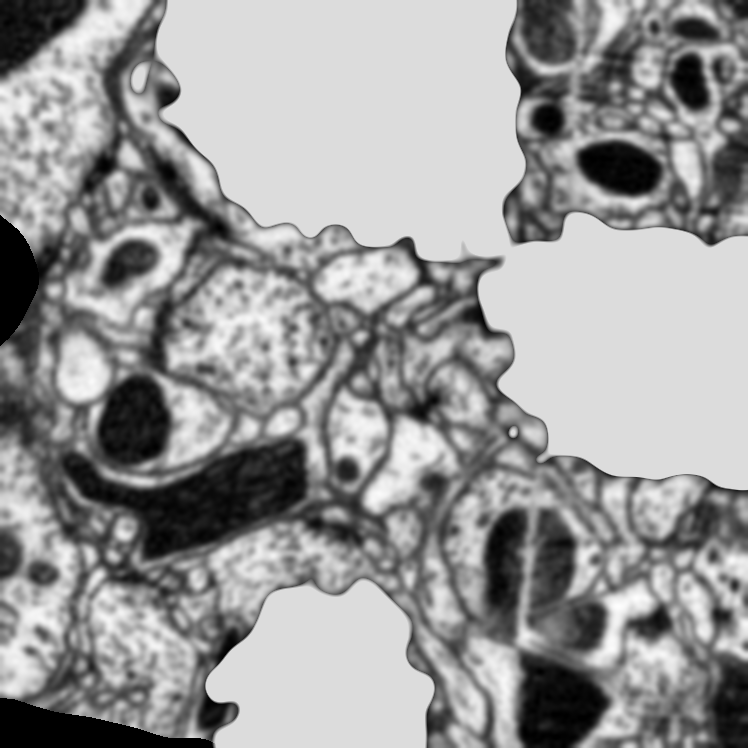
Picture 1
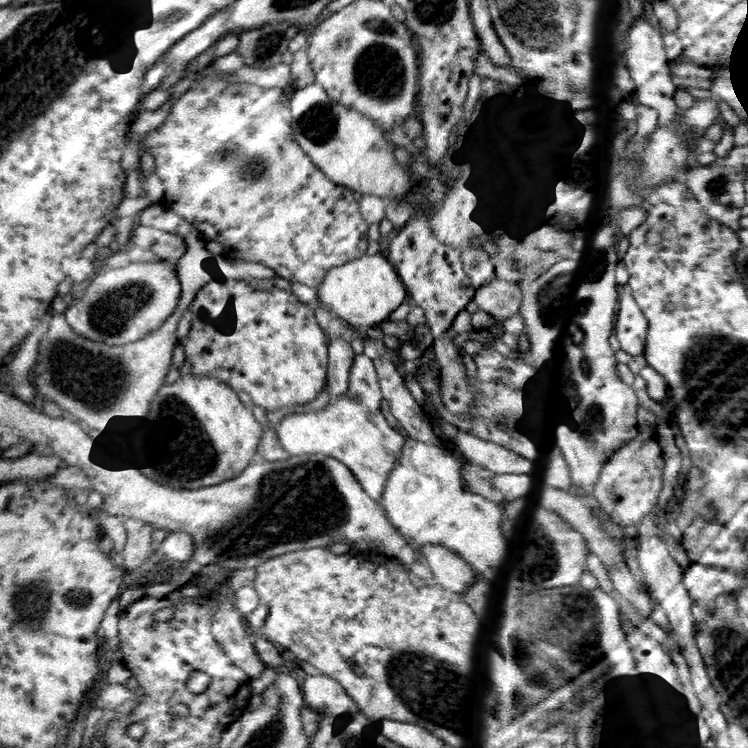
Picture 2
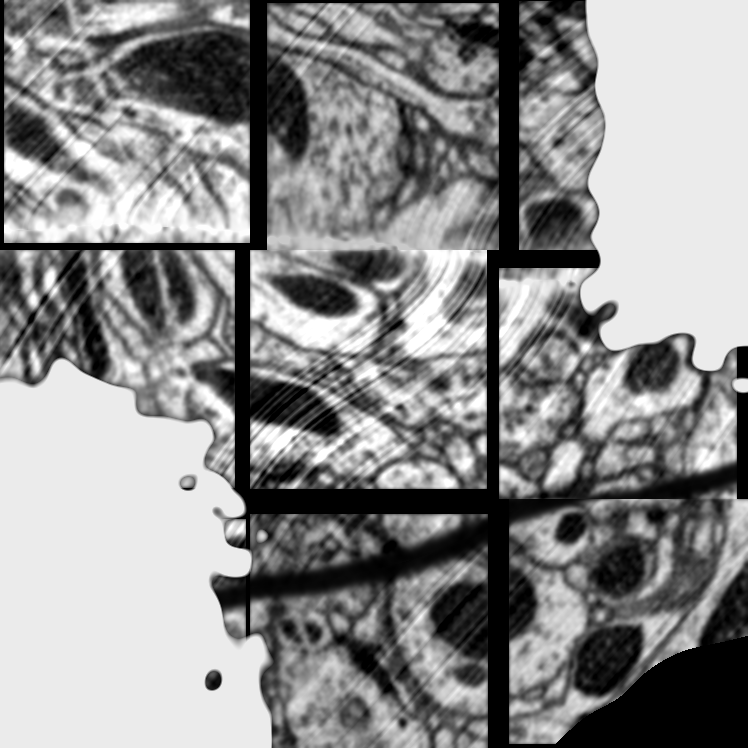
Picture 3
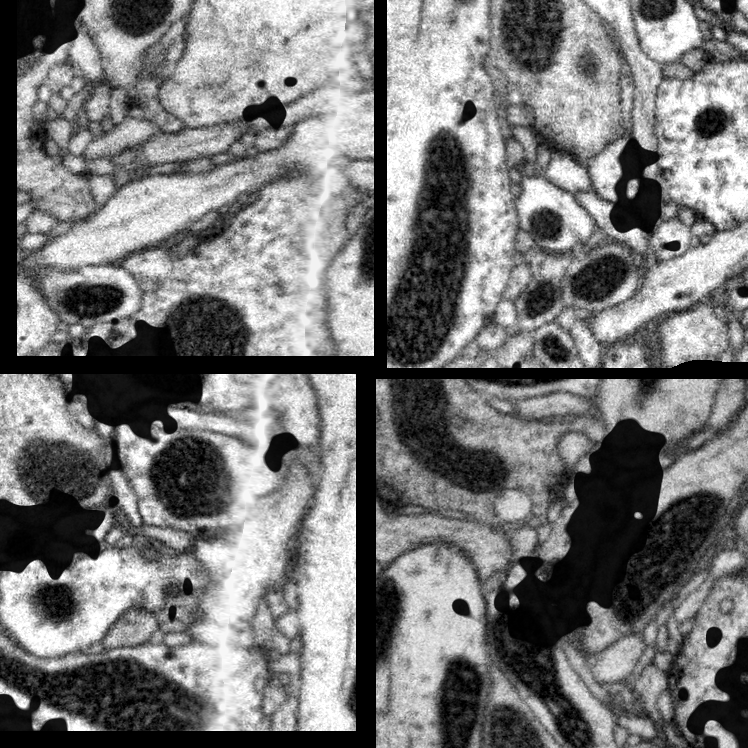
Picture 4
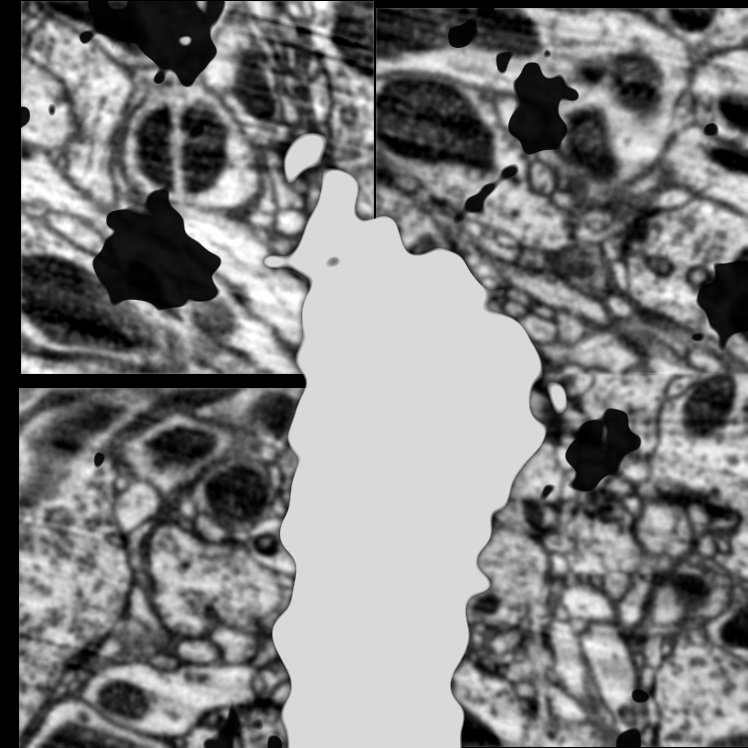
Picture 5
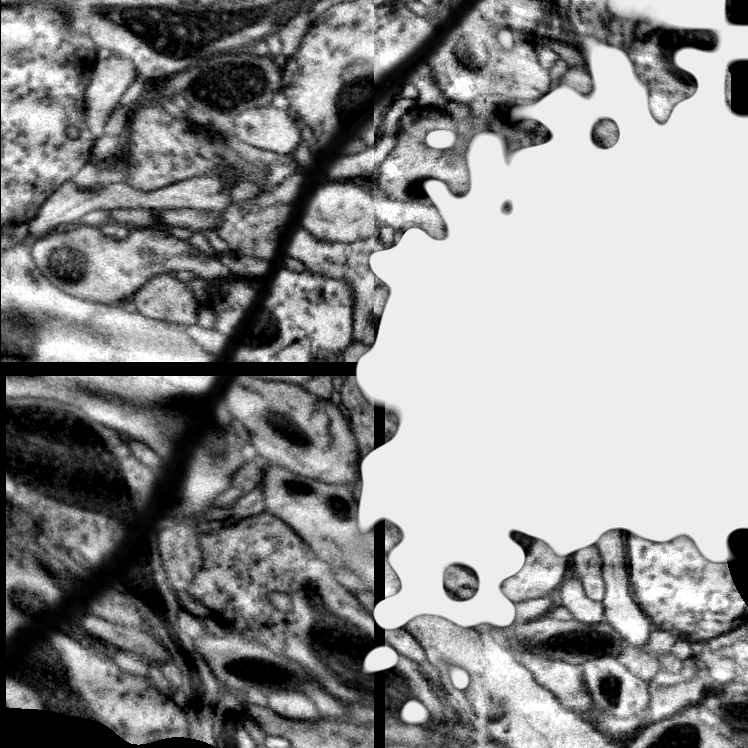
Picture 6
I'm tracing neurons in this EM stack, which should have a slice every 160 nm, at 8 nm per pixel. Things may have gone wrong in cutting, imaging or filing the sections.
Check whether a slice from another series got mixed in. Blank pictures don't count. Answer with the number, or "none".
4

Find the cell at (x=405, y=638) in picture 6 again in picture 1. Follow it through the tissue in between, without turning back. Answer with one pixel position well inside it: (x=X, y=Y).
(x=403, y=528)

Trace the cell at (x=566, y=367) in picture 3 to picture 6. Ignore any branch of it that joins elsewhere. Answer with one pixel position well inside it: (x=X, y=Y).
(x=168, y=300)

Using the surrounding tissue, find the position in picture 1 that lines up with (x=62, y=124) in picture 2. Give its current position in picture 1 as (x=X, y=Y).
(x=62, y=65)

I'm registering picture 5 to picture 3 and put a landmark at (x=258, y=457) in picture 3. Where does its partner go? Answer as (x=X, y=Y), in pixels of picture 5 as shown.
(x=518, y=705)

